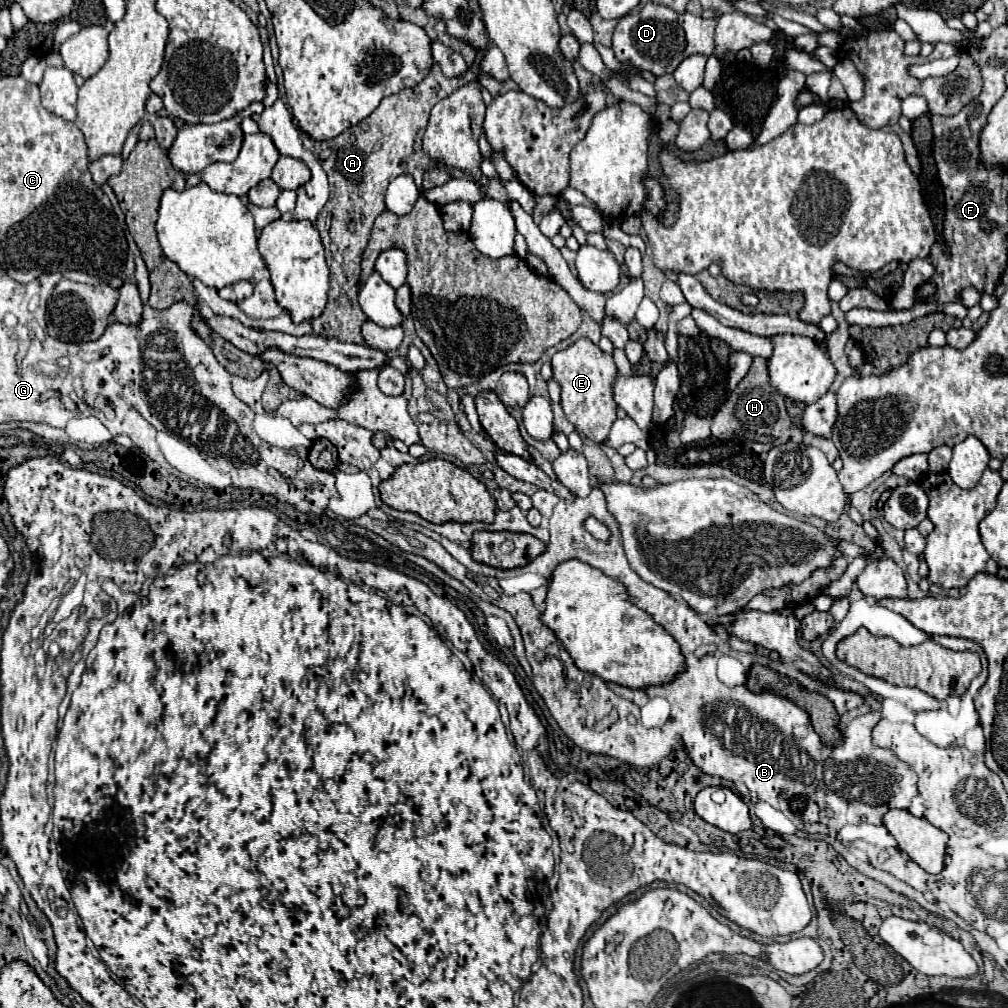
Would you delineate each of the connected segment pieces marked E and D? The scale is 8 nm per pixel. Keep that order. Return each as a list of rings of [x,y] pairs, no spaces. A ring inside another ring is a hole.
[[[577,339],[567,349],[557,351],[551,359],[551,365],[553,365],[553,377],[561,385],[561,407],[567,419],[591,441],[605,443],[609,429],[617,419],[615,417],[617,405],[613,401],[613,391],[611,391],[613,377],[617,375],[613,357],[601,351],[589,339]]]
[[[647,3],[641,13],[631,13],[623,17],[613,33],[613,51],[615,57],[623,63],[629,61],[635,67],[647,69],[653,75],[667,75],[677,69],[677,65],[689,55],[709,57],[715,51],[715,19],[703,19],[691,13],[677,15],[665,5]]]

